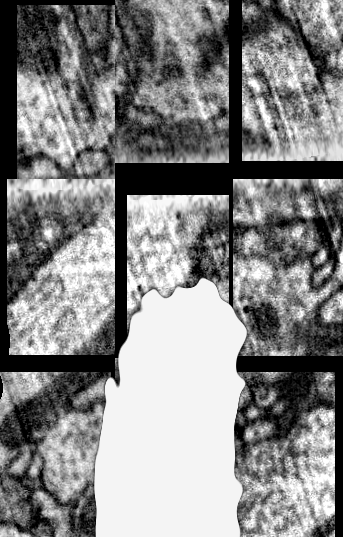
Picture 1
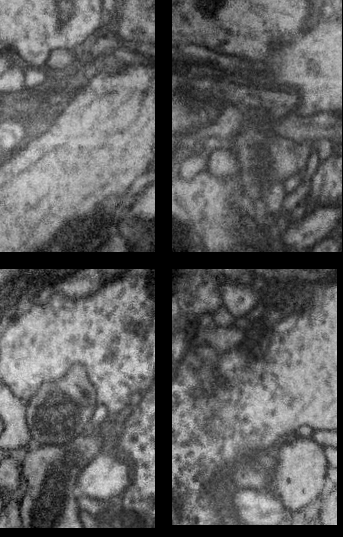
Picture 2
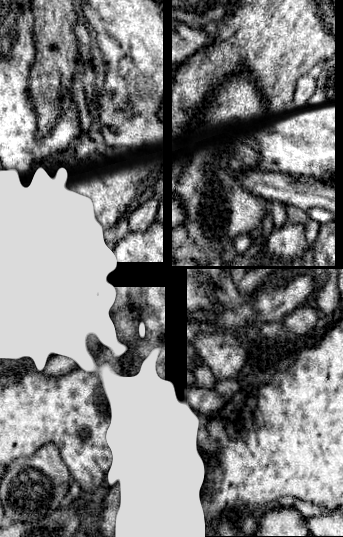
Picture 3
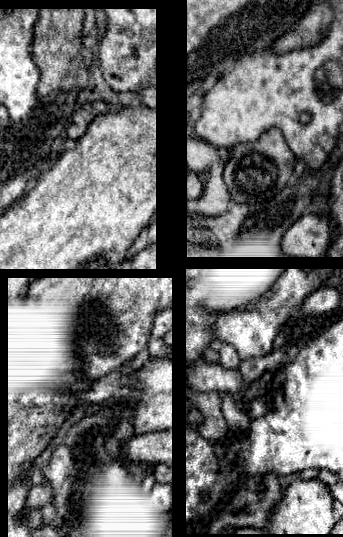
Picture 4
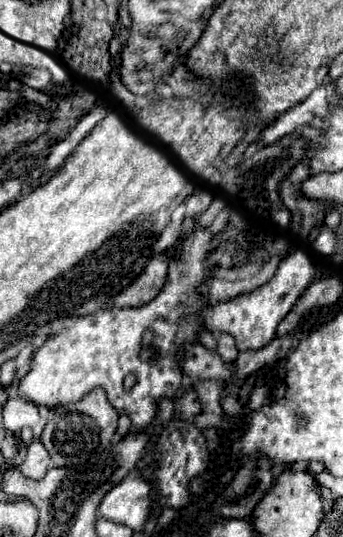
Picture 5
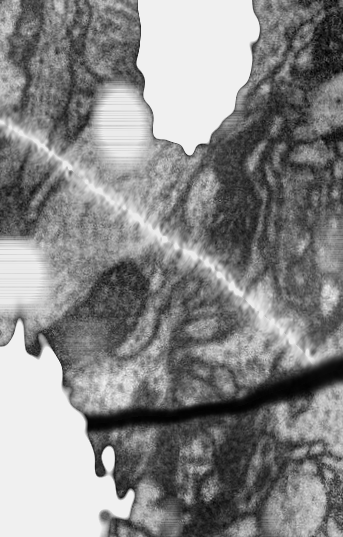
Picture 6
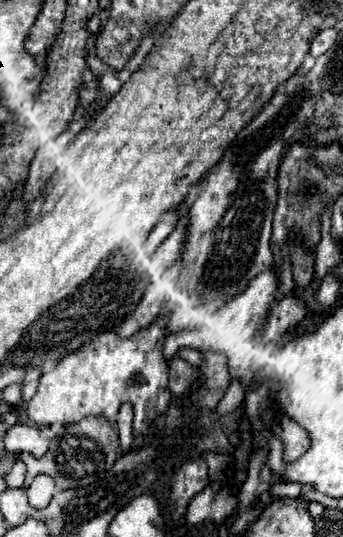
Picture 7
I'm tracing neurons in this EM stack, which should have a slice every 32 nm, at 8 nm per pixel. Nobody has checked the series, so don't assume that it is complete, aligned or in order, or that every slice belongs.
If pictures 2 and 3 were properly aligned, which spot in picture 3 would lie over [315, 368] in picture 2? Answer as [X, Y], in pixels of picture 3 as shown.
[300, 434]

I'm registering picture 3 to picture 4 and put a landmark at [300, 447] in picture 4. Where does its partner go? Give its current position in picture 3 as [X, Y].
[273, 476]

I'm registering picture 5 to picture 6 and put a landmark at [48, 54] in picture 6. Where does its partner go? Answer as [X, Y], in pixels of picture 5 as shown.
[85, 60]

